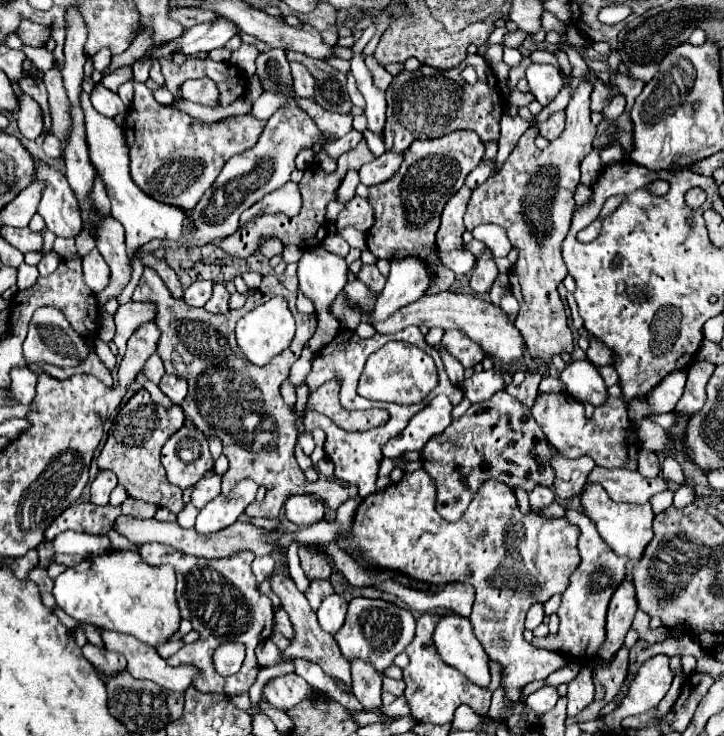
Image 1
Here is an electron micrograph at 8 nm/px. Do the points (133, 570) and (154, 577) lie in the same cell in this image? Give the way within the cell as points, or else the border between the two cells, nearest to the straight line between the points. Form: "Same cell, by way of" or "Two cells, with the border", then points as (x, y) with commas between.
Same cell, by way of (143, 572)

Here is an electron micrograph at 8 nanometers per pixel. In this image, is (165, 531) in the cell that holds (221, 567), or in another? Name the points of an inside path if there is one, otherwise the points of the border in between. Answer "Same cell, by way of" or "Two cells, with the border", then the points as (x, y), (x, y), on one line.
Two cells, with the border (138, 544), (158, 543), (186, 554), (209, 559), (226, 557), (233, 553), (238, 553), (239, 549), (249, 549), (257, 557)

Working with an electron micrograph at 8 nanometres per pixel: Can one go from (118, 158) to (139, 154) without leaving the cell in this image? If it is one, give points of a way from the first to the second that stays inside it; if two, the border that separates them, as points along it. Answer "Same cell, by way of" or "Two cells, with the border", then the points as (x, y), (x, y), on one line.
Two cells, with the border (123, 127), (129, 146), (129, 171), (134, 184), (141, 188), (143, 193), (146, 193), (150, 198), (158, 202), (175, 206), (183, 211), (189, 211)

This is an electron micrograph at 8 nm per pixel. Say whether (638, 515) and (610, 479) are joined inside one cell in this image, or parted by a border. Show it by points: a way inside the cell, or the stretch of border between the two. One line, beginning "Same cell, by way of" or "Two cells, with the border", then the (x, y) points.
Two cells, with the border (586, 482), (601, 484), (610, 495), (610, 498), (616, 502), (635, 505), (650, 502)

